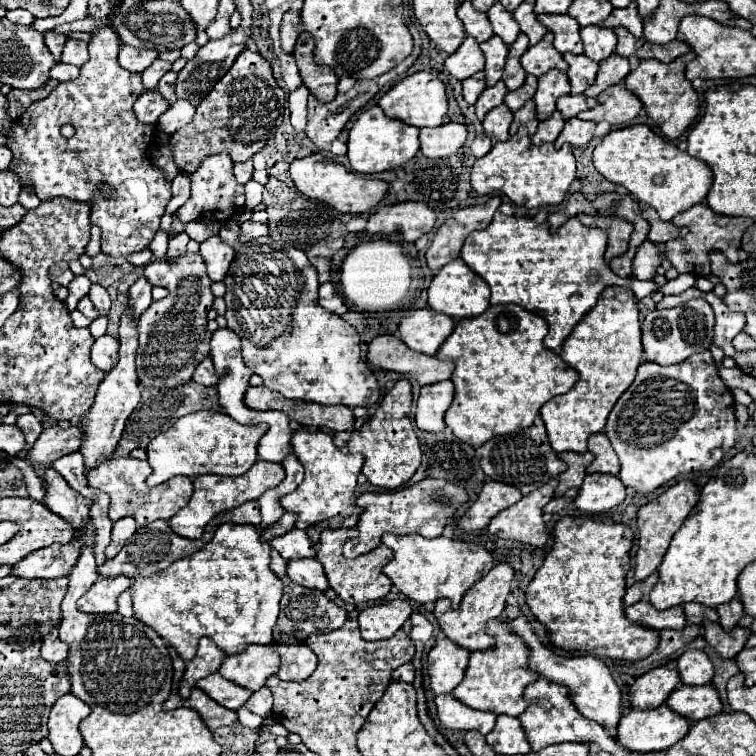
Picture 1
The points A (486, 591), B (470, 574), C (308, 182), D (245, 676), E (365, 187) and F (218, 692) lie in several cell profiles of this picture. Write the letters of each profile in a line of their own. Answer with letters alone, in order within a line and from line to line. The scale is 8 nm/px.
A
B
C E
D
F

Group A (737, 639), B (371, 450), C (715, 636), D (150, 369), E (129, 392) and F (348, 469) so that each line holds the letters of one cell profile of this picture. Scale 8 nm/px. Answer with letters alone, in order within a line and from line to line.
A C
B
D
E
F

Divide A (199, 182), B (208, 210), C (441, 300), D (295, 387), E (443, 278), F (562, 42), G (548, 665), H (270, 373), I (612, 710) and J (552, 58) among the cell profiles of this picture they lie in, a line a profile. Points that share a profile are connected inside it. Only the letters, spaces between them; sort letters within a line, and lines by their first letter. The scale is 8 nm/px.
A B
C E
D H
F
G I
J

